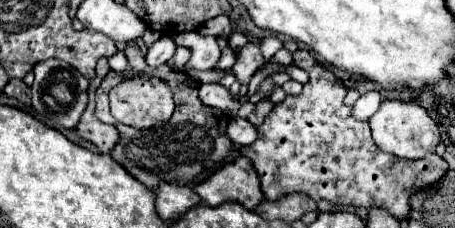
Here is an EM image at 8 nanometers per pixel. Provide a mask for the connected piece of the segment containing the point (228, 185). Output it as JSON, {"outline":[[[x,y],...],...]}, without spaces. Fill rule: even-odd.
{"outline":[[[241,156],[231,164],[225,164],[203,184],[195,186],[195,192],[211,206],[219,206],[227,200],[237,200],[245,208],[255,210],[259,202],[265,202],[259,186],[259,174],[251,166],[251,160]]]}

